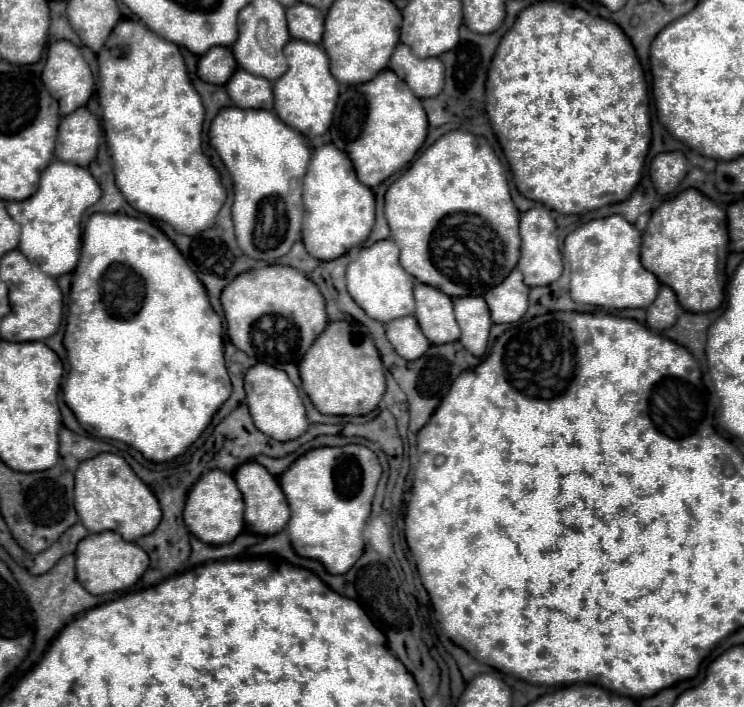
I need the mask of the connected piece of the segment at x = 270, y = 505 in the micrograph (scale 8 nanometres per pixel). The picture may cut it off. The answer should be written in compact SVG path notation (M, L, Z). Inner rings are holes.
M246 462L244 466L240 466L234 472L234 480L236 480L240 492L244 494L244 504L246 504L244 522L246 522L246 528L250 532L262 534L262 536L272 536L272 534L282 532L286 528L286 524L288 524L290 510L288 510L288 502L284 498L284 492L280 490L278 478L272 476L262 464Z

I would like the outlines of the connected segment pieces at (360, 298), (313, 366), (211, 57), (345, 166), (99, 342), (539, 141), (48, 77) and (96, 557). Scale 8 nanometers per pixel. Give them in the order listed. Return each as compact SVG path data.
M380 240L368 248L362 248L358 258L348 264L346 270L346 282L348 292L354 298L354 302L370 316L372 320L378 320L382 324L390 322L392 318L402 318L408 314L414 314L414 278L400 266L398 262L400 252L394 240Z
M340 320L330 322L316 338L308 354L300 362L302 388L322 414L332 416L364 416L378 408L386 390L384 366L372 338L362 334L354 324Z
M214 46L198 60L198 76L218 86L224 86L236 68L236 58L232 58L232 50L226 46Z
M324 144L314 150L308 172L302 178L302 204L306 208L302 242L308 250L308 254L318 260L334 260L334 258L346 254L350 248L360 246L370 236L370 230L374 226L374 216L376 216L374 214L374 192L356 178L350 158L332 144Z
M92 214L84 226L84 238L82 238L82 256L72 276L72 290L70 290L70 306L68 306L68 318L66 318L66 332L64 332L64 348L68 354L68 376L64 380L62 392L64 402L74 412L78 422L94 436L98 438L110 438L120 440L132 448L136 448L146 460L150 462L174 462L178 456L182 456L206 430L206 426L212 422L212 416L216 410L228 400L232 392L232 382L224 364L224 342L222 342L222 320L214 312L214 308L208 302L208 294L204 290L204 284L192 274L192 268L188 262L184 262L184 256L180 250L150 222L144 222L140 218L132 218L126 214Z
M538 2L528 8L524 8L514 26L504 34L500 40L500 46L492 58L488 80L486 80L486 112L490 116L492 128L496 132L496 138L502 146L503 154L514 174L514 184L518 192L530 200L542 202L546 208L556 210L560 214L582 214L588 210L596 210L608 204L622 202L630 196L630 192L636 188L642 176L644 160L650 146L650 118L648 118L648 92L646 92L646 80L644 72L640 68L640 62L636 58L636 52L626 38L626 34L612 22L606 20L594 20L584 10L562 4L562 2Z
M58 40L48 48L46 66L42 70L42 82L48 88L48 92L52 94L52 98L58 100L62 116L68 116L68 114L72 114L72 110L84 106L94 92L94 76L88 68L86 60L82 58L80 50L68 40Z
M118 532L90 534L78 544L76 550L78 580L90 594L106 594L106 592L126 590L134 586L138 578L144 574L144 570L148 568L148 564L150 564L148 554L140 546L126 542Z

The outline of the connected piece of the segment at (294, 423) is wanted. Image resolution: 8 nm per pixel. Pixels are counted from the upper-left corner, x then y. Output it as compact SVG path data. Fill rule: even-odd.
M260 362L246 372L244 388L246 388L246 404L260 432L268 434L270 438L276 438L278 442L288 442L300 438L308 430L310 422L306 418L306 406L286 372Z

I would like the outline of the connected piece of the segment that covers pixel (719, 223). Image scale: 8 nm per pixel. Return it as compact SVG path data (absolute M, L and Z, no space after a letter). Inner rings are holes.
M688 188L662 202L648 222L642 240L642 266L674 290L688 312L716 310L724 300L724 264L728 256L726 212L702 192Z

